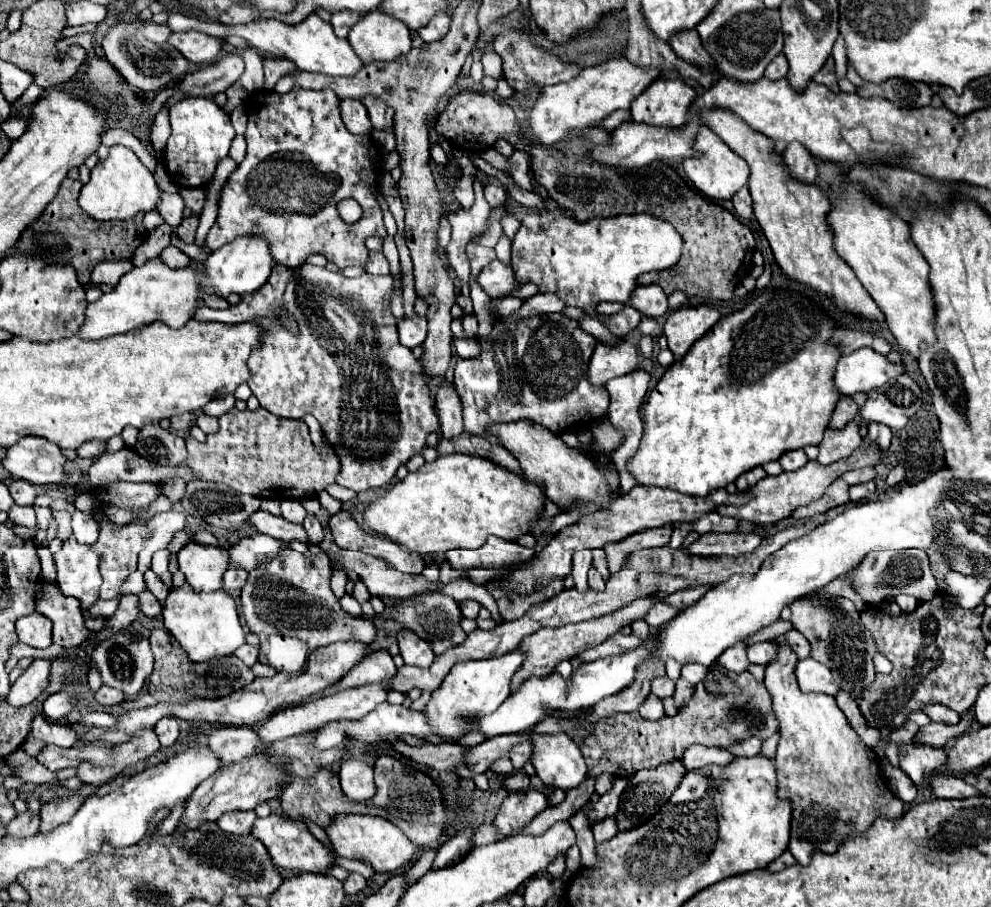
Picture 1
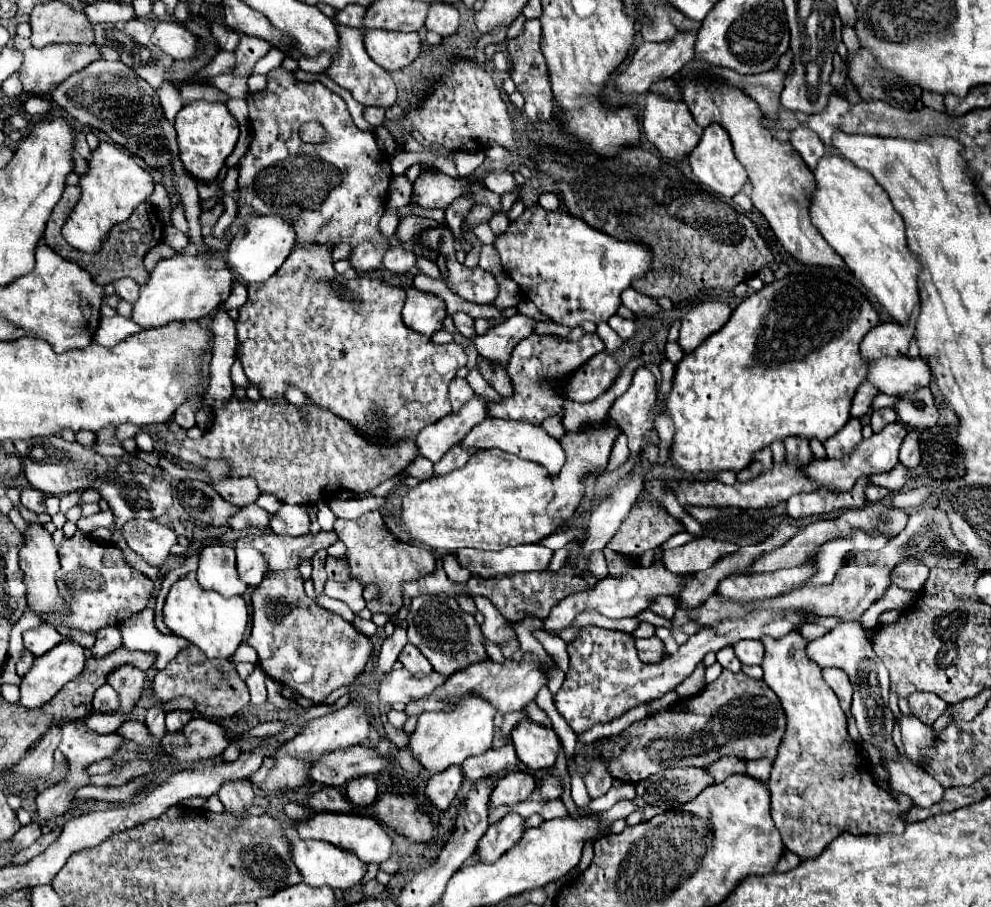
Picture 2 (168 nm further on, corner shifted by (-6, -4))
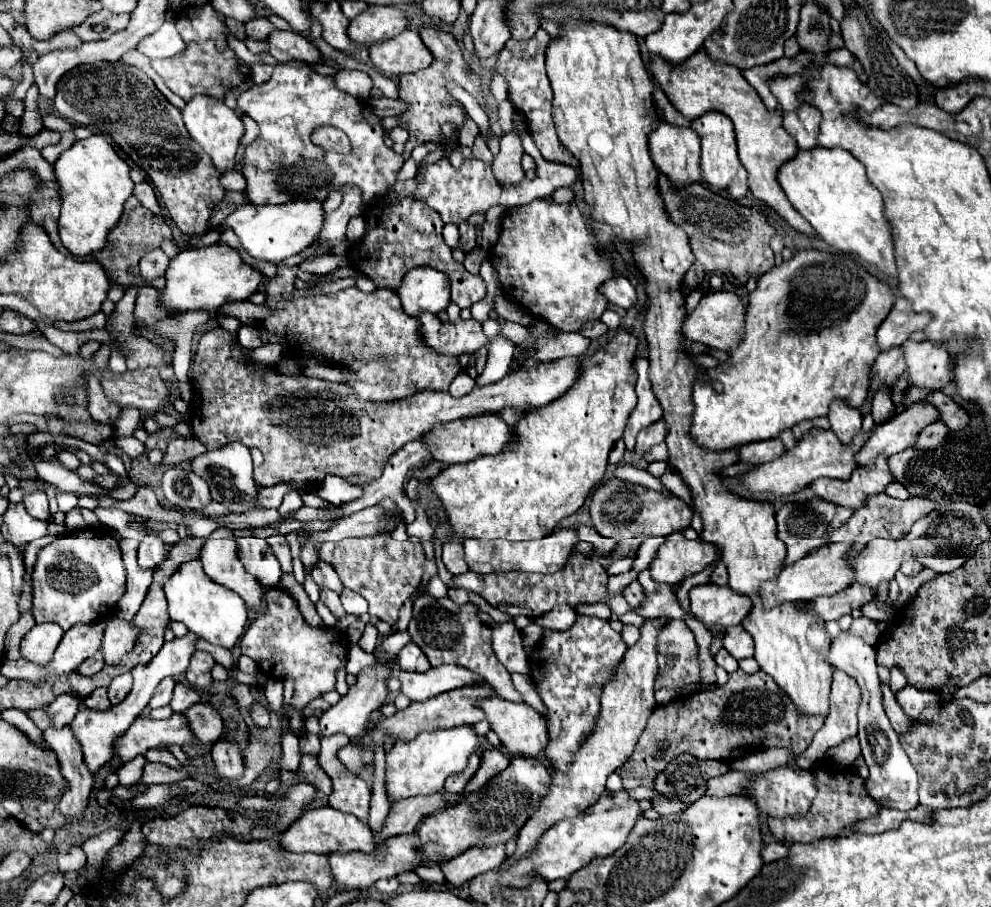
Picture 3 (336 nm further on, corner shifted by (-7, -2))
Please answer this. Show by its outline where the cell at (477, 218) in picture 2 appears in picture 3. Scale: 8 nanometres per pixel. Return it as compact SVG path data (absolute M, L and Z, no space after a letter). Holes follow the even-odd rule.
M464 220L460 228L460 248L464 252L470 252L476 246L476 226L472 226L468 220Z

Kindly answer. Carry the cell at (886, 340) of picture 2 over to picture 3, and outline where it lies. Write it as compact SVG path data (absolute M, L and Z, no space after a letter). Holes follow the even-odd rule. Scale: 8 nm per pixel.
M904 298L894 302L888 318L878 328L878 346L882 352L888 352L894 346L900 346L908 340L908 336L916 330L924 330L926 324L932 320L930 314L916 314L912 312L912 304Z

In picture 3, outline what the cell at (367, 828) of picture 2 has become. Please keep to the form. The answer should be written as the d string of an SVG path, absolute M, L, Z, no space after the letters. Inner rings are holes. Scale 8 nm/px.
M330 806L306 810L288 830L282 834L280 842L286 850L292 852L316 852L316 854L330 854L330 852L374 852L374 834L366 822L360 822L356 816L334 810Z

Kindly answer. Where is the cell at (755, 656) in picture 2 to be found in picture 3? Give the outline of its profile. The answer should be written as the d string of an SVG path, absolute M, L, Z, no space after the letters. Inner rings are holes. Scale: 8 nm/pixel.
M732 626L726 630L724 648L736 658L752 658L754 656L754 640L742 626Z

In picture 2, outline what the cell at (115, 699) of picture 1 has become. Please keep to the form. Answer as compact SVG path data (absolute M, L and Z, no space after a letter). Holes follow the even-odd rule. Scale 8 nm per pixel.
M109 684L99 686L99 690L95 690L95 696L93 696L93 712L109 714L115 710L119 710L119 696Z

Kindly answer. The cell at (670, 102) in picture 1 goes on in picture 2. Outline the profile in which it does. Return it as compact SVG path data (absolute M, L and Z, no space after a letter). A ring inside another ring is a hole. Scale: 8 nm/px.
M647 94L647 102L643 108L643 132L645 138L669 160L681 162L683 158L687 158L693 148L699 144L701 136L703 136L703 128L699 124L695 124L689 108L685 106L685 102L675 102L669 100L665 96L657 96L657 94Z

